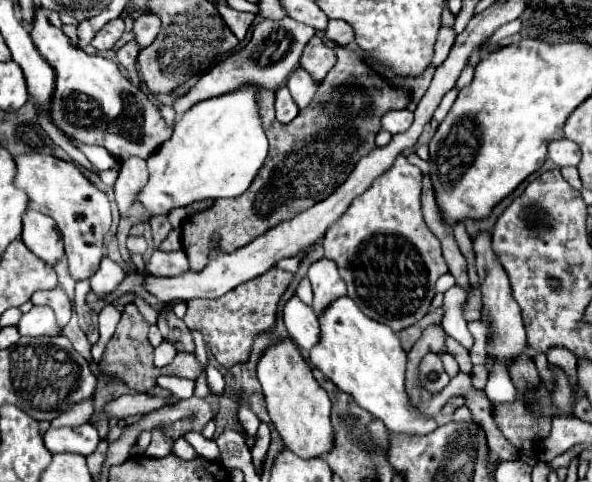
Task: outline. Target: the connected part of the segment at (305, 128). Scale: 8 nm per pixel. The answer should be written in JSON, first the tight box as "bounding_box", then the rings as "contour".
{"bounding_box":[182,40,408,272],"contour":[[[326,40],[324,42],[334,48],[338,62],[336,66],[326,74],[326,78],[320,82],[310,106],[302,108],[300,114],[290,122],[290,124],[280,124],[274,118],[272,110],[272,92],[270,90],[258,90],[258,112],[262,118],[264,132],[270,142],[270,150],[266,156],[266,162],[262,164],[262,170],[258,170],[254,182],[250,184],[250,190],[238,198],[220,198],[214,202],[214,206],[206,212],[200,212],[192,218],[188,218],[182,226],[182,246],[184,252],[190,260],[190,270],[200,272],[208,264],[208,250],[210,250],[210,236],[214,232],[220,234],[220,246],[246,246],[254,238],[262,236],[276,224],[294,218],[296,214],[304,212],[306,208],[318,204],[320,200],[328,198],[354,170],[354,164],[370,154],[374,150],[374,138],[380,132],[382,124],[382,114],[390,110],[402,110],[408,104],[408,96],[402,90],[392,88],[386,84],[384,78],[380,78],[368,64],[364,64],[352,50],[336,46],[334,42]]]}

